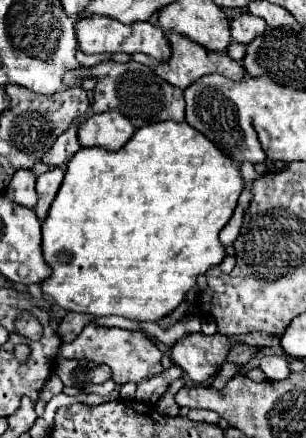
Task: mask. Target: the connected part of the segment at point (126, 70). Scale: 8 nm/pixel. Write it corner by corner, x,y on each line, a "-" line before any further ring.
105,61
95,67
83,67
75,69
65,75
67,83
73,83
81,77
95,75
99,81
93,89
93,111
103,113
103,111
119,111
123,113
135,129
147,125
147,123
159,123
159,121
175,121
181,123
185,119
185,99
183,91
169,85
163,81
159,75
149,71
149,67
129,61
129,63
117,63
117,61

